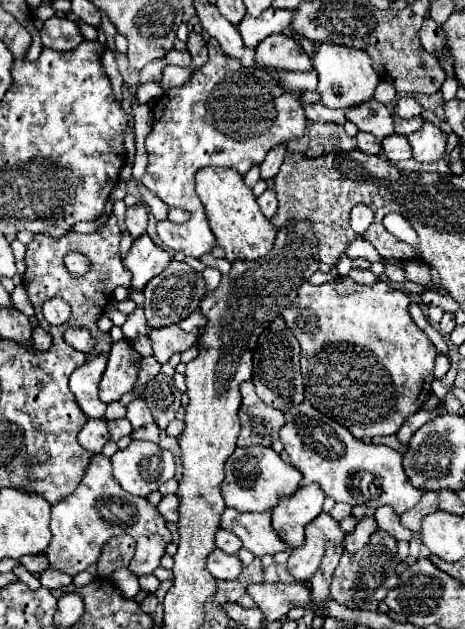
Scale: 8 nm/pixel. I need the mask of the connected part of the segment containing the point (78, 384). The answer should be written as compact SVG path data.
M107 353L85 361L69 379L69 387L77 397L79 407L89 419L101 419L105 415L105 403L99 399L99 381L107 365Z

